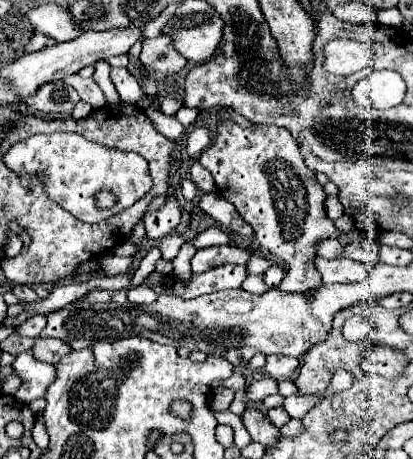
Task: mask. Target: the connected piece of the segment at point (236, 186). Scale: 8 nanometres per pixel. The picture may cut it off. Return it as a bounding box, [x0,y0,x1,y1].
[199,120,363,294]

